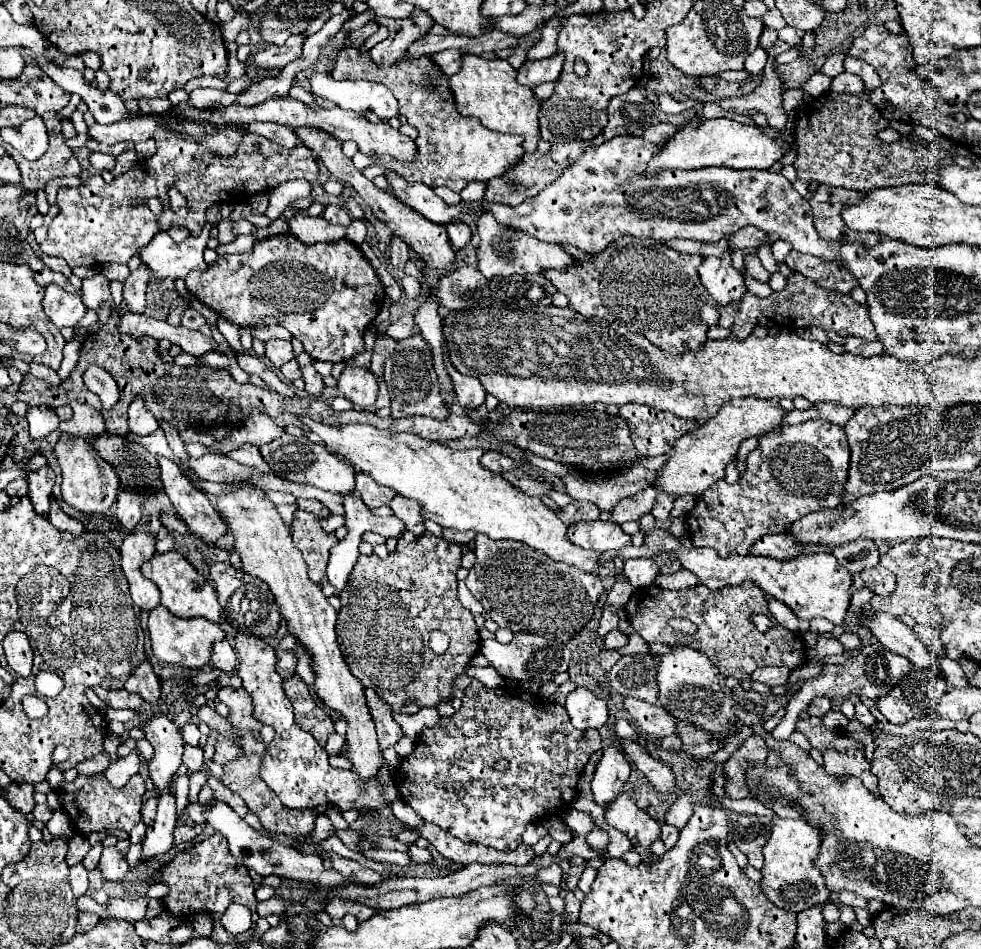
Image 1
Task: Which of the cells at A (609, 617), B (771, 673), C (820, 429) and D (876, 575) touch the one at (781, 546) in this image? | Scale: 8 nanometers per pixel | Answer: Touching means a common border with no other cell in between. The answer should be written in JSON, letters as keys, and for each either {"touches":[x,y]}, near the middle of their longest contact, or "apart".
{"A":"apart","B":"apart","C":{"touches":[763,536]},"D":"apart"}

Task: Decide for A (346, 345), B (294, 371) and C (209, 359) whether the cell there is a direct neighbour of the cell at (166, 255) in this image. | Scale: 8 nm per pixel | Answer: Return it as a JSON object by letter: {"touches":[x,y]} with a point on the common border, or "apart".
{"A":{"touches":[197,270]},"B":"apart","C":"apart"}

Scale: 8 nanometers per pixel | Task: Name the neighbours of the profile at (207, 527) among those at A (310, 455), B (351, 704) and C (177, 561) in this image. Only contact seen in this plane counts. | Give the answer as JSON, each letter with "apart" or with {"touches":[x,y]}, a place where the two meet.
{"A":"apart","B":{"touches":[223,519]},"C":"apart"}

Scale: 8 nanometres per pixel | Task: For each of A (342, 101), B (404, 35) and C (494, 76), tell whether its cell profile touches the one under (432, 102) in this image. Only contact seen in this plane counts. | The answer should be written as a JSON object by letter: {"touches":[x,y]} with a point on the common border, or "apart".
{"A":{"touches":[370,80]},"B":{"touches":[384,64]},"C":{"touches":[480,120]}}

